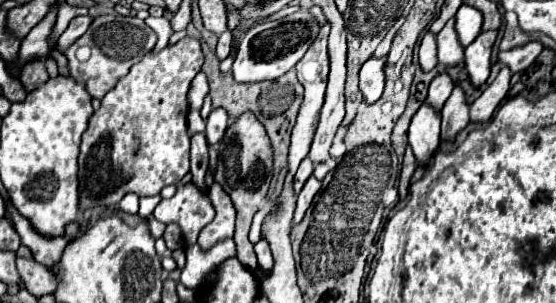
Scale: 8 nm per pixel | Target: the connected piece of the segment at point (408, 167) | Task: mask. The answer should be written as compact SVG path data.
M406 147L406 153L404 153L404 161L402 161L402 171L400 171L400 195L406 195L408 193L408 185L410 185L410 177L416 169L416 159L414 159L414 153L410 147Z

